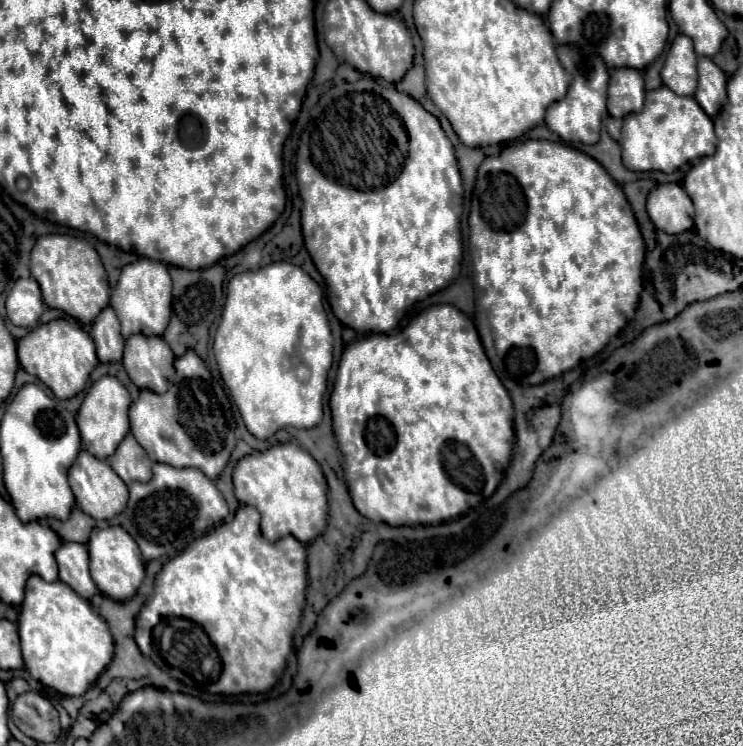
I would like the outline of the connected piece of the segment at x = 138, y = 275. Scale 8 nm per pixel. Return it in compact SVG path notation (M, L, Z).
M139 259L137 263L125 265L117 287L111 293L109 303L117 317L121 313L121 335L129 337L135 333L141 335L163 335L171 317L171 277L165 263L153 259Z

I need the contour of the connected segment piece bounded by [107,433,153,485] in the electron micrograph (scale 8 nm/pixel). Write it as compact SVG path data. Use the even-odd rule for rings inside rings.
M131 433L119 443L117 451L107 459L107 463L127 485L133 481L147 483L151 479L153 461L147 457L143 447L139 447Z

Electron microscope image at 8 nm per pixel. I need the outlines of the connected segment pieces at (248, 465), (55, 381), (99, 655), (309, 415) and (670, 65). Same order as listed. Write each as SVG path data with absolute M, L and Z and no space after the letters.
M281 443L255 455L243 457L233 471L235 497L261 513L261 533L271 541L285 535L309 543L327 527L327 481L319 463L299 445Z
M55 319L29 331L23 339L17 341L17 353L21 367L27 373L39 377L59 399L69 399L81 393L87 385L91 371L99 363L93 339L79 325L67 319Z
M31 575L17 625L27 671L63 695L83 695L113 657L113 637L105 619L63 581L47 583L39 575Z
M285 261L265 265L257 271L239 273L227 285L227 301L217 327L213 351L223 383L231 391L249 433L257 439L267 439L283 427L311 429L323 419L323 393L327 371L333 362L333 337L323 298L317 281L313 281L301 267Z
M677 35L665 65L661 69L663 83L677 95L693 95L697 87L697 55L687 35Z

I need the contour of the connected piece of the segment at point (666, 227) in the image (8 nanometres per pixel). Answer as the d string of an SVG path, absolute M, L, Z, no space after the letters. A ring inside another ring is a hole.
M677 183L657 185L647 199L653 225L665 233L683 233L693 227L693 203Z

